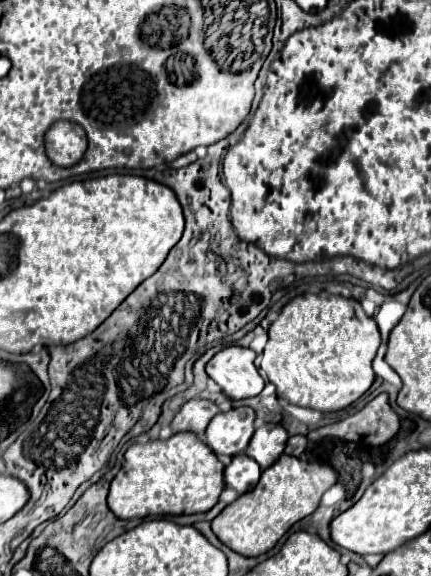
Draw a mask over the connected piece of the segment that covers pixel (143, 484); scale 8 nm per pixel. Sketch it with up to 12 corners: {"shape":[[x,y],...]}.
{"shape":[[193,433],[135,443],[111,481],[119,519],[209,511],[223,463]]}

